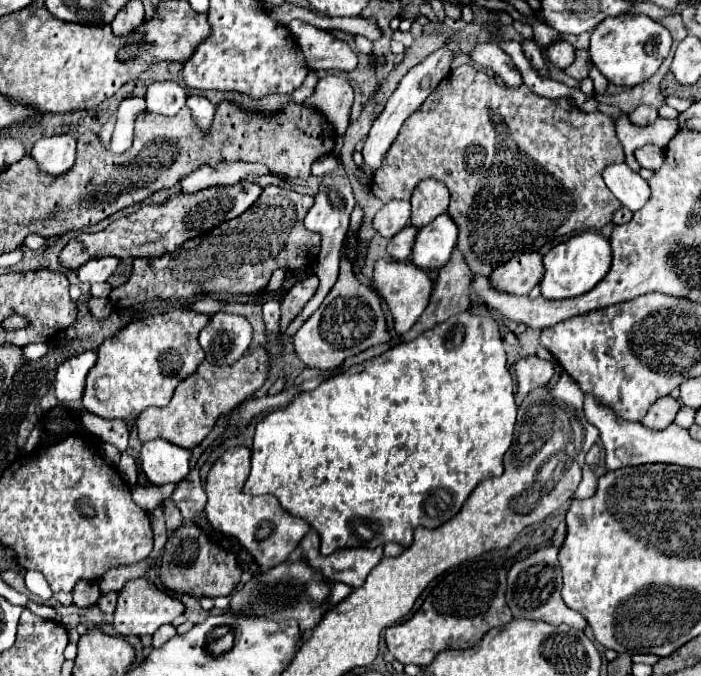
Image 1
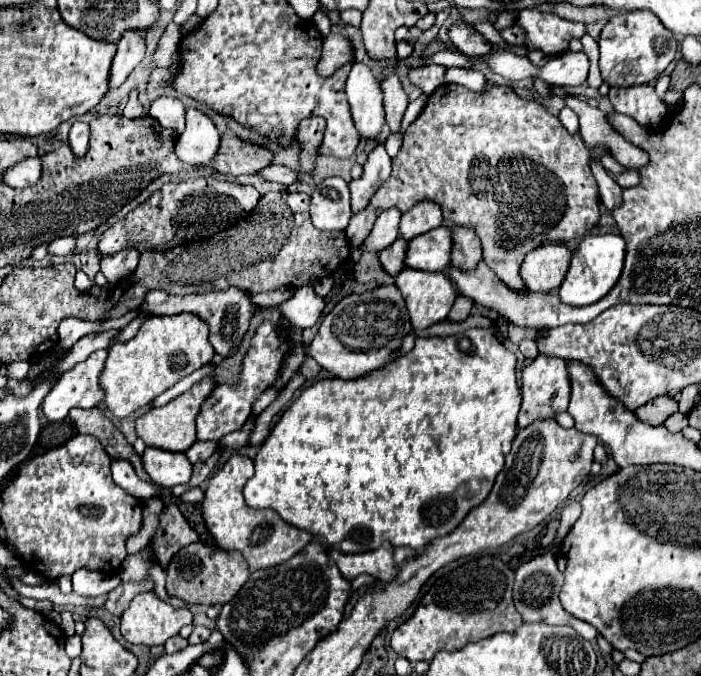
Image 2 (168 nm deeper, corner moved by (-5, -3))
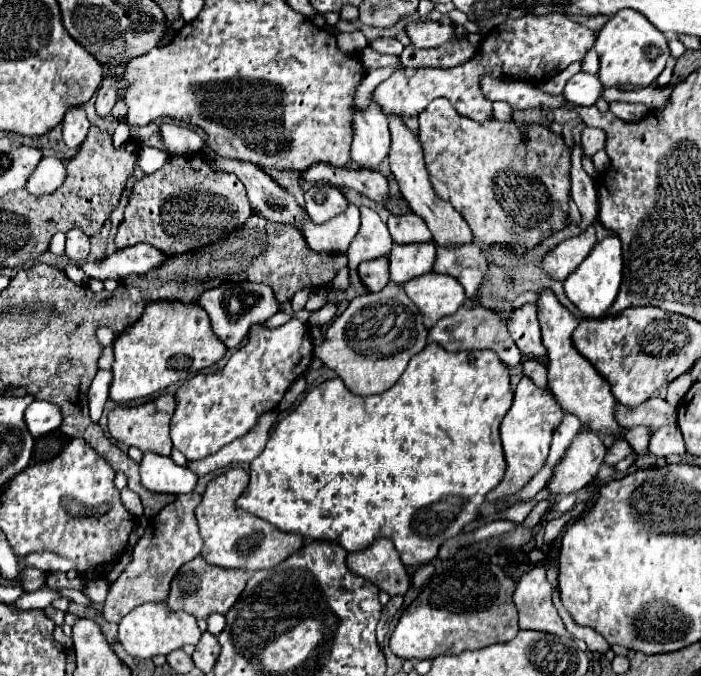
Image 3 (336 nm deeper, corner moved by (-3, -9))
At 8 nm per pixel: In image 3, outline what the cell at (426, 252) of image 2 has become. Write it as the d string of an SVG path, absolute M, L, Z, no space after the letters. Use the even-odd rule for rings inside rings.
M435 243L423 245L393 245L389 253L389 275L397 285L407 283L413 277L429 273L435 261Z

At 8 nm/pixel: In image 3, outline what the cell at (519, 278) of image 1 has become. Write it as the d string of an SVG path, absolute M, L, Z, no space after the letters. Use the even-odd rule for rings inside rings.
M589 225L583 235L565 239L551 253L547 253L545 259L543 259L543 269L553 279L565 281L567 275L573 273L579 267L579 263L583 263L583 259L591 253L595 243L597 243L595 229Z

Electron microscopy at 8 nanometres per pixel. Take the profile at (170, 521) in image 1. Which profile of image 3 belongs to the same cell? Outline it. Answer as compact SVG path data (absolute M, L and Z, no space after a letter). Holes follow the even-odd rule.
M195 491L187 495L177 495L173 503L163 507L163 511L159 511L159 515L155 515L149 521L149 527L133 547L131 563L125 567L119 579L109 585L105 611L103 611L103 617L107 621L119 623L131 609L139 607L141 603L159 603L167 599L169 585L175 573L181 569L181 565L185 565L187 561L191 561L201 553L203 539L199 535L195 513L193 513L199 503L201 503L201 495Z

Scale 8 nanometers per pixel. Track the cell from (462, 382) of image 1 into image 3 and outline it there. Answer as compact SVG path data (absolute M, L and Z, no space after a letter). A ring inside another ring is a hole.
M429 343L423 351L419 351L417 355L411 357L407 371L403 371L403 375L399 377L399 381L391 389L387 389L379 395L365 397L365 399L361 395L351 393L339 377L329 379L329 381L313 387L307 393L307 397L297 405L297 409L293 413L289 413L275 427L263 453L251 461L251 469L249 469L251 481L249 481L247 489L239 495L237 509L257 515L281 531L299 533L303 537L317 539L317 541L337 541L339 545L343 543L343 547L347 547L347 551L363 551L375 539L389 537L395 543L395 549L399 551L401 561L405 565L413 567L413 565L429 563L437 557L439 547L447 539L457 537L467 523L477 519L479 507L485 501L485 495L491 489L495 489L499 485L499 481L503 479L505 455L503 455L503 447L501 447L501 439L499 439L499 425L501 425L501 419L505 417L505 413L509 411L511 403L513 403L513 391L509 385L509 369L507 369L507 365L501 363L501 359L493 351L487 351L487 349L447 353L437 343Z

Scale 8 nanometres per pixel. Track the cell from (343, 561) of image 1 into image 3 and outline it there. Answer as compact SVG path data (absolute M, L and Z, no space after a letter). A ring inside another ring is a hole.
M375 539L375 543L365 551L349 553L347 567L389 595L405 595L411 583L411 577L401 563L391 539Z

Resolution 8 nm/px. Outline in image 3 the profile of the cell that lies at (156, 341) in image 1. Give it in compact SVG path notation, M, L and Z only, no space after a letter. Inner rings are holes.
M151 301L147 303L143 315L129 325L113 343L115 363L113 363L113 383L111 383L111 399L115 403L127 403L139 397L153 395L157 391L167 389L179 379L191 379L197 371L215 365L225 353L225 343L211 331L209 315L197 303L181 303L181 301Z

